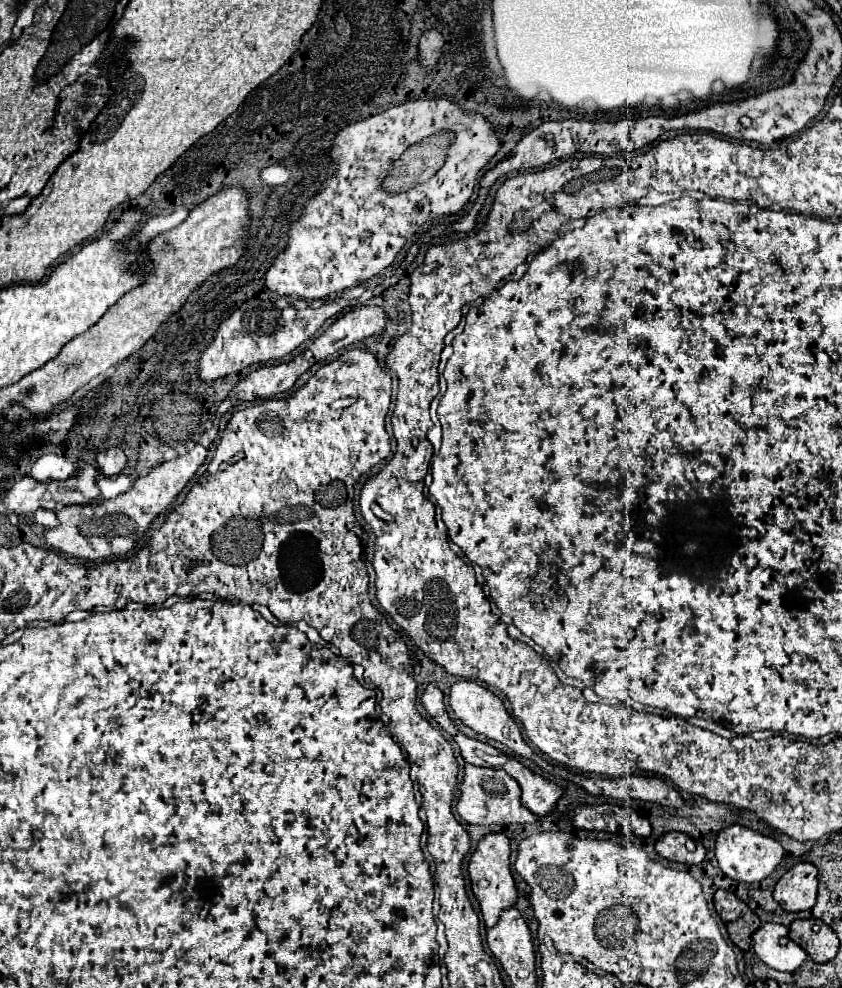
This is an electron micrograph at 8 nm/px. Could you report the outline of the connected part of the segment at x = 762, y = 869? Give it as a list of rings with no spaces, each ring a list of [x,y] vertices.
[[[732,824],[732,826],[722,828],[716,838],[714,850],[716,850],[716,860],[722,868],[722,872],[736,882],[748,882],[748,884],[760,882],[766,876],[770,876],[772,870],[780,864],[780,860],[784,856],[784,848],[780,846],[780,842],[776,842],[774,838],[764,836],[756,830],[740,826],[740,824]]]

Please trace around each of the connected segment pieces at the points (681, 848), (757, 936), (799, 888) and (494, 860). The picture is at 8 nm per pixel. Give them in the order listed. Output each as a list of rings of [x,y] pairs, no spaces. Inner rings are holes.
[[[668,832],[656,842],[656,852],[668,860],[674,862],[684,862],[684,864],[700,864],[706,856],[706,848],[698,842],[694,852],[686,850],[686,840],[688,836],[684,832]]]
[[[772,922],[752,934],[752,948],[764,964],[782,972],[794,972],[808,958],[806,950],[790,940],[788,928]]]
[[[798,862],[794,864],[776,884],[774,900],[786,912],[802,912],[816,904],[818,892],[818,870],[814,864]]]
[[[490,832],[486,834],[476,850],[472,852],[470,856],[470,862],[468,862],[468,874],[470,874],[470,880],[472,880],[472,892],[480,904],[480,910],[482,910],[482,918],[486,922],[486,926],[494,926],[496,920],[498,920],[498,914],[504,910],[504,908],[510,908],[514,902],[516,902],[516,886],[514,886],[514,878],[512,878],[512,872],[510,872],[510,840],[504,832]]]

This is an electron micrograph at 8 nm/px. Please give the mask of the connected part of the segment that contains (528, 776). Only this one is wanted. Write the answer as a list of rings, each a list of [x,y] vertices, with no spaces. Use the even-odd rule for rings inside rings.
[[[508,756],[508,760],[506,760],[506,772],[522,788],[522,806],[532,810],[536,816],[548,814],[564,792],[556,782],[546,780],[540,774],[534,774],[532,770],[528,770],[524,764],[520,764],[512,756]]]

